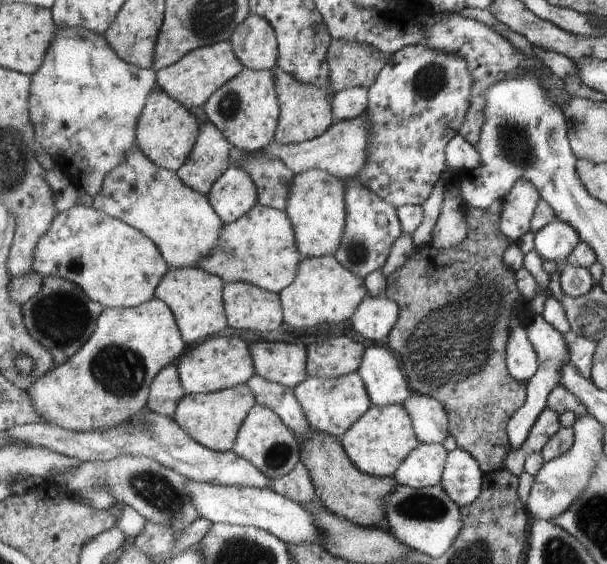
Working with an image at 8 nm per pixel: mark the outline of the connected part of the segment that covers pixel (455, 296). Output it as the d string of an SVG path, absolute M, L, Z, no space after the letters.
M498 199L490 208L486 210L477 209L476 207L468 207L465 212L465 219L469 226L469 235L466 240L458 245L455 249L436 249L431 241L429 243L416 248L415 255L402 267L399 268L392 276L387 278L387 287L385 295L390 300L396 301L401 308L397 326L389 334L385 345L392 350L392 352L401 356L401 364L404 368L404 373L409 380L409 385L412 390L418 391L422 395L430 395L436 400L439 400L444 408L447 410L449 416L450 435L457 440L457 446L468 451L481 464L482 472L490 474L494 471L505 468L503 460L508 455L508 451L513 448L511 440L507 434L507 426L511 416L520 410L527 401L527 382L520 382L516 380L512 373L508 370L508 365L505 363L507 359L507 344L509 343L509 330L512 326L511 322L518 319L524 326L527 325L527 320L534 315L531 311L530 303L528 303L524 295L520 292L517 285L516 273L508 270L502 264L502 256L506 252L511 243L501 230L501 220L503 216L503 199Z

